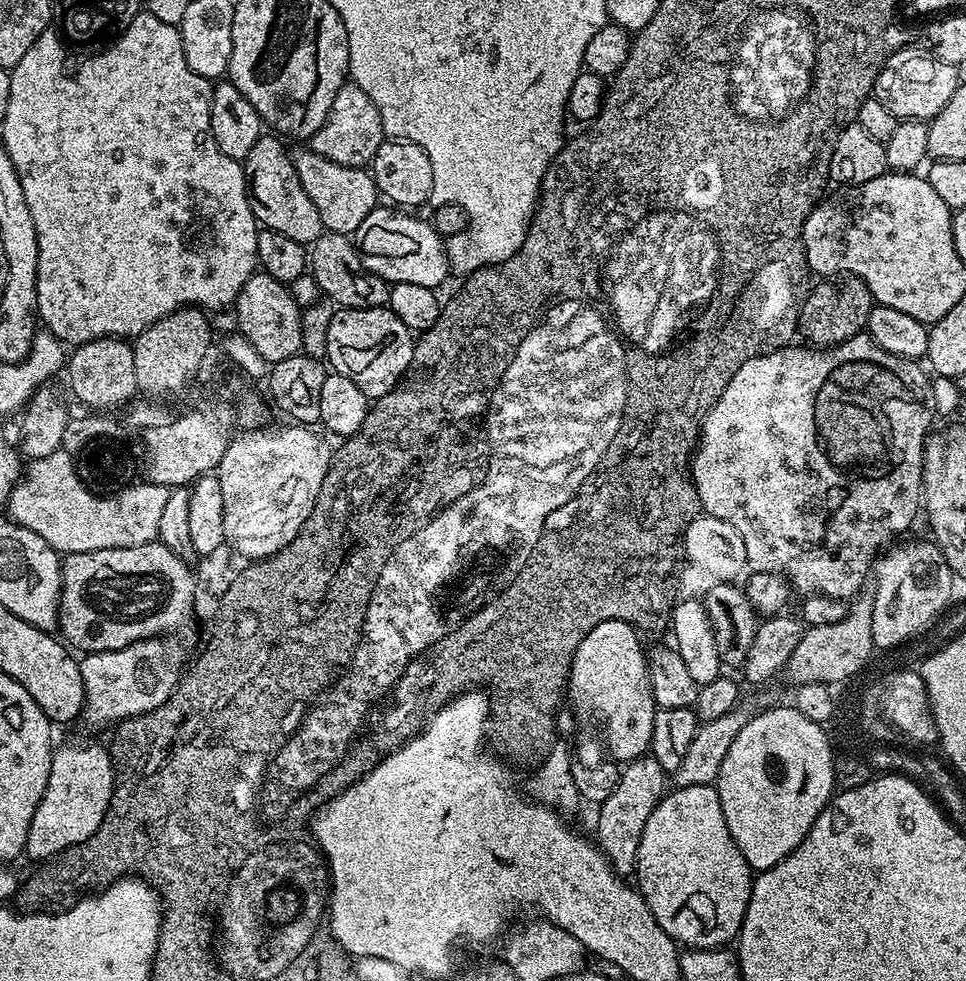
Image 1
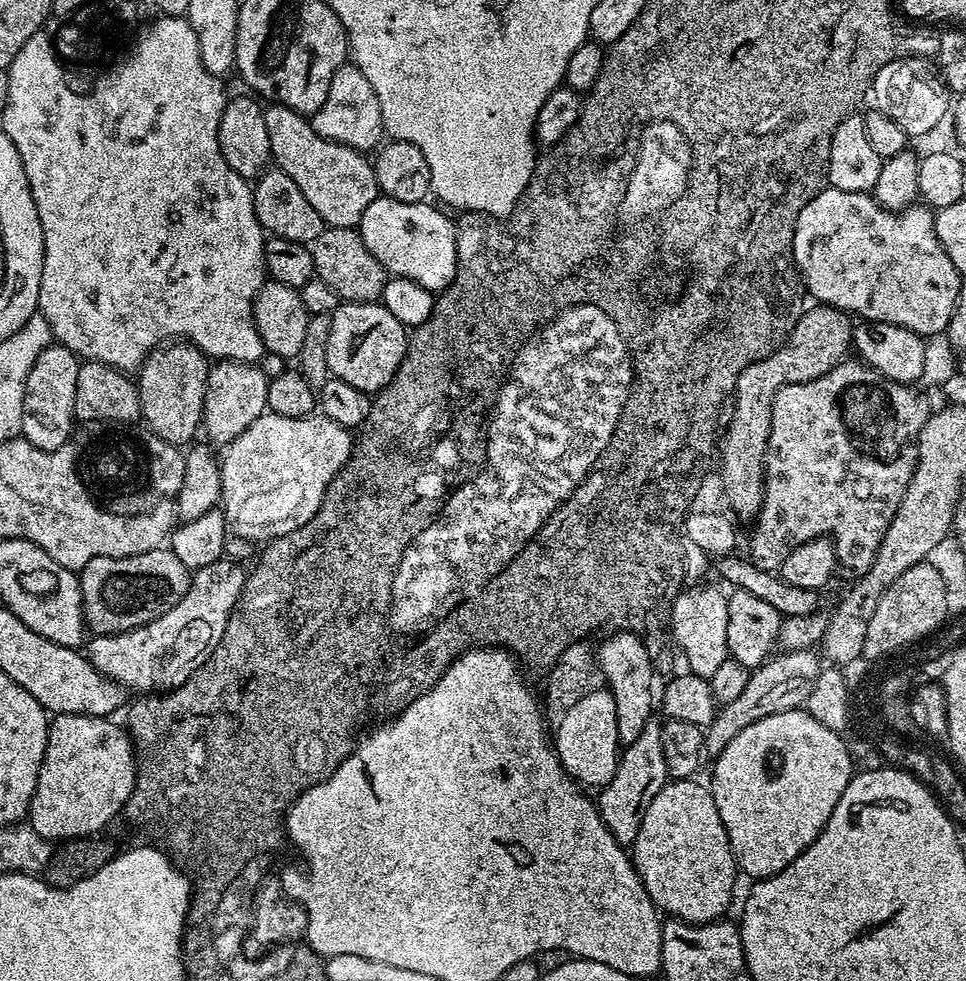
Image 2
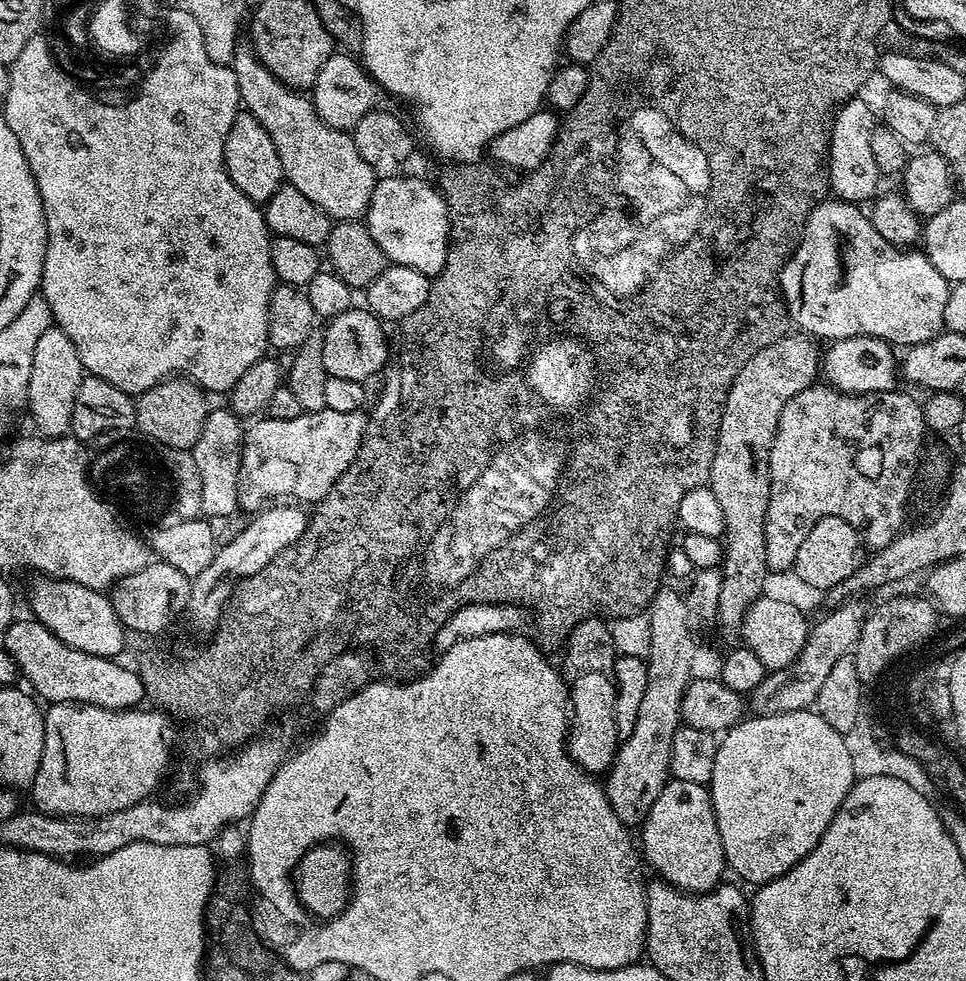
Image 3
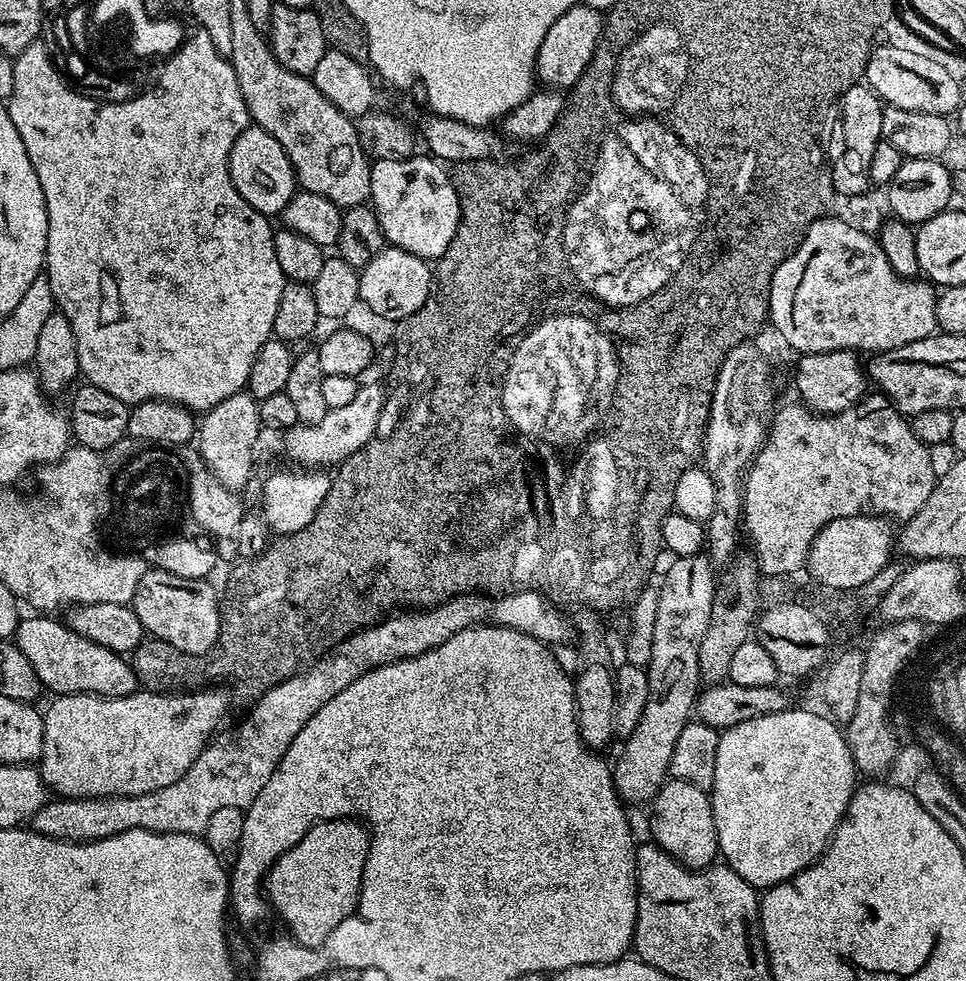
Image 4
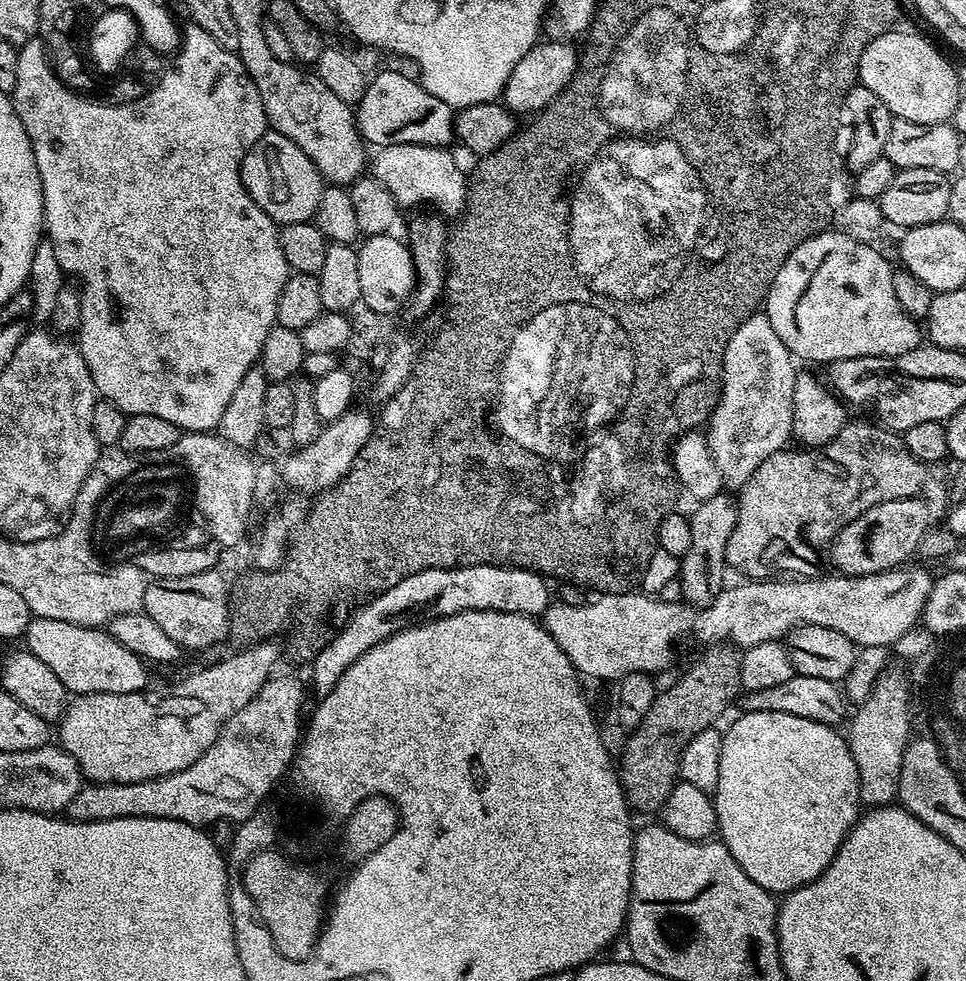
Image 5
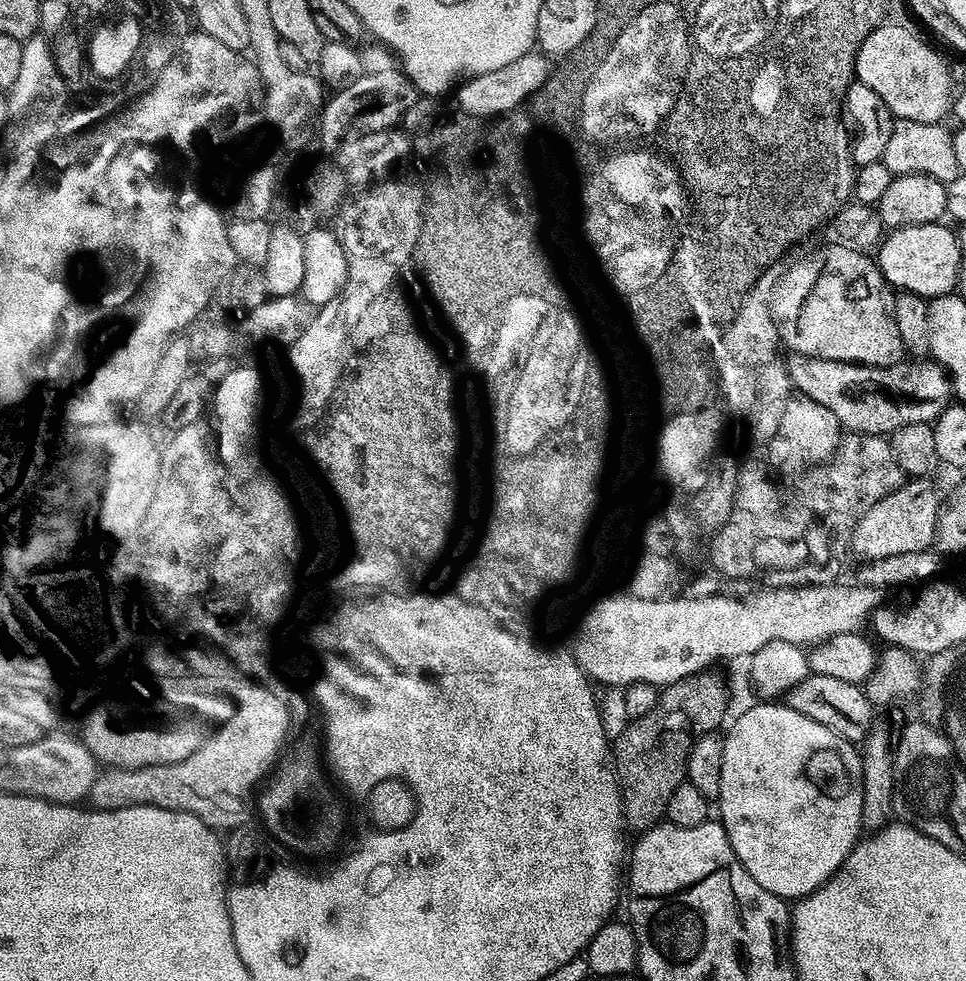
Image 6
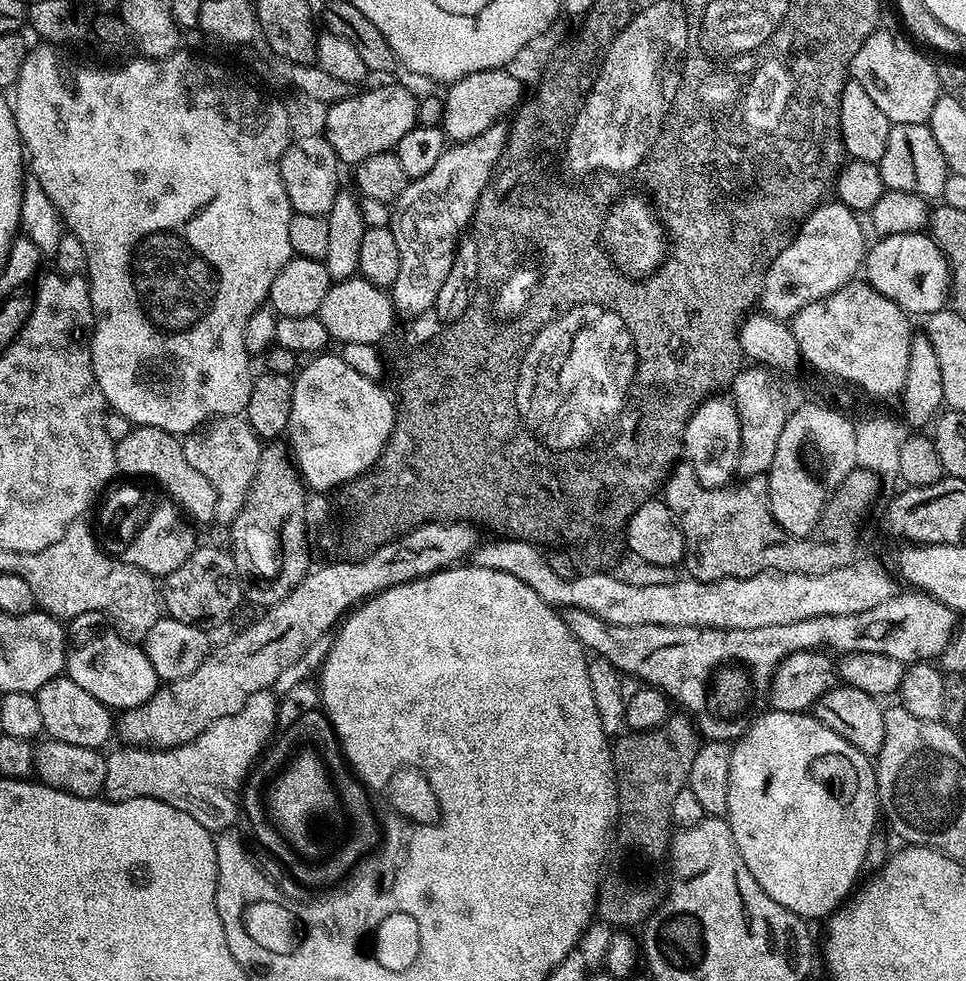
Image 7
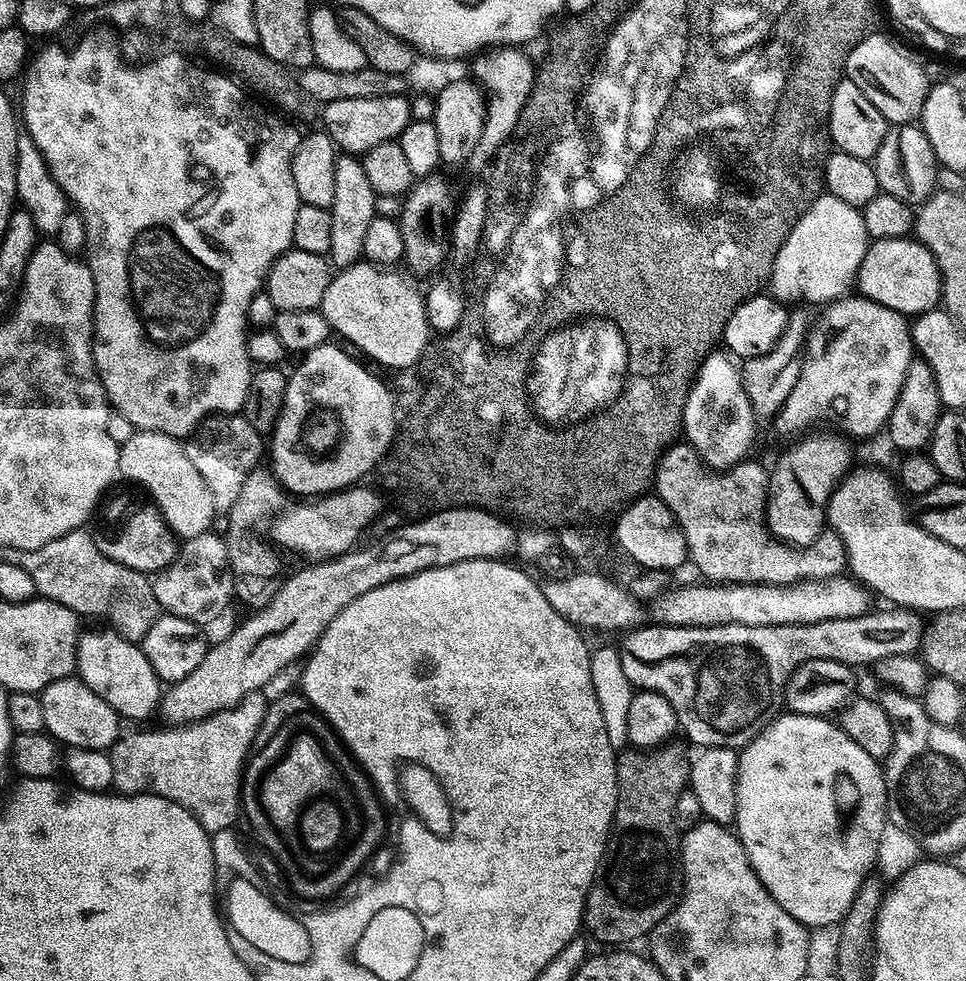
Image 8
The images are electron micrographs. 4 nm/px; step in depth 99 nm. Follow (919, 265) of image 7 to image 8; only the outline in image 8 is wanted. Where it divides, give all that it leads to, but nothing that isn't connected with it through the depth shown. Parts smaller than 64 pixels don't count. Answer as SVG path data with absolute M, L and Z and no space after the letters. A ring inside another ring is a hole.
M890 238L889 240L872 240L862 258L862 266L856 275L855 287L859 295L867 300L886 306L904 316L915 318L921 312L933 311L941 303L940 271L926 246L915 238Z

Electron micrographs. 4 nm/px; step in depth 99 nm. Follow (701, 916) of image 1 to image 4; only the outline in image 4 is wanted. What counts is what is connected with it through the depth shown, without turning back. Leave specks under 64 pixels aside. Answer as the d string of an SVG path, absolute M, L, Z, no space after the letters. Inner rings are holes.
M669 779L660 787L656 799L651 801L651 808L651 839L660 845L663 852L668 852L679 864L693 870L709 867L717 859L720 847L714 826L712 797L705 789L690 786L690 782Z

